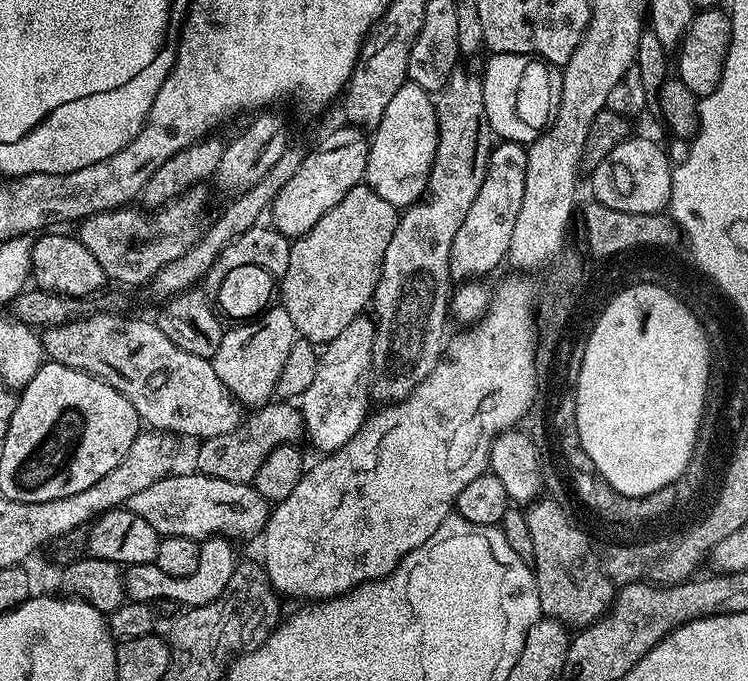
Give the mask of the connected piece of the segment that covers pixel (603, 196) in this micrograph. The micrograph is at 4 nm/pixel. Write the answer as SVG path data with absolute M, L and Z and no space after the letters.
M624 140L591 173L595 199L614 210L626 210L630 214L654 214L668 208L672 193L673 165L668 164L668 156L652 140Z

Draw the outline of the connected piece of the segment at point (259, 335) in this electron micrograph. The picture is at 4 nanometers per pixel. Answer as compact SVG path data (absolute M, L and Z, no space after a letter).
M273 306L260 313L254 320L237 323L224 333L222 342L218 342L218 350L212 355L211 362L214 374L222 378L226 390L241 405L255 410L271 401L277 395L278 378L282 374L282 366L290 355L290 346L298 339L294 322L290 322L290 314L282 306Z

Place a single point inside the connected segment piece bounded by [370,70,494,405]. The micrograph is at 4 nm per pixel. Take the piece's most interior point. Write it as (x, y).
(412, 300)

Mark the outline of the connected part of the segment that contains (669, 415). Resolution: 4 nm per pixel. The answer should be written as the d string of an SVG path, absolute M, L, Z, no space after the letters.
M634 286L633 292L618 294L618 299L610 302L606 310L602 310L599 326L594 326L591 342L586 342L586 358L584 372L578 374L578 427L580 436L584 436L584 448L592 452L594 466L602 469L602 475L608 476L611 484L616 484L619 492L652 492L660 488L660 484L671 482L680 468L684 468L684 460L688 460L688 448L692 448L692 436L696 433L696 416L700 416L700 396L704 393L704 336L696 329L696 322L688 316L686 308L680 308L680 300L672 300L668 292L660 292L658 286Z

